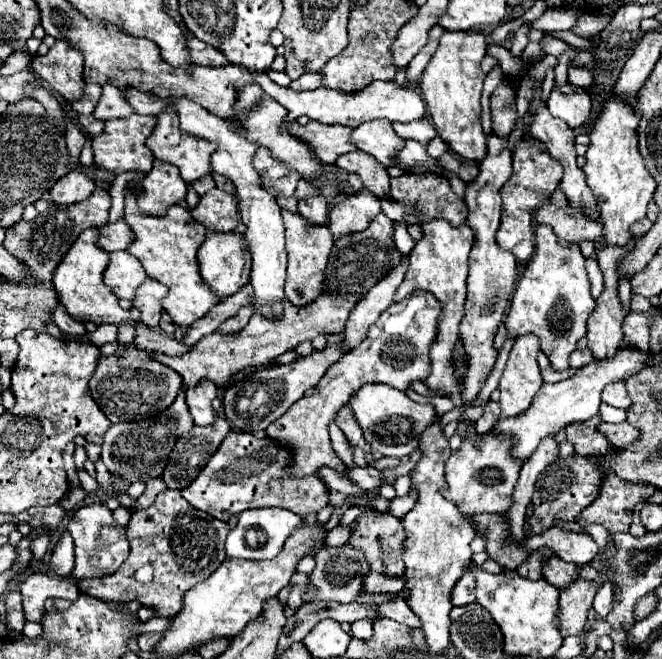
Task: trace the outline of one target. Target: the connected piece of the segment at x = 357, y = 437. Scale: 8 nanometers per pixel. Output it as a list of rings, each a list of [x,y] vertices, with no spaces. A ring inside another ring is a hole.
[[[344,406],[338,411],[335,423],[353,445],[360,447],[365,453],[372,452],[372,448],[366,443],[362,430],[354,419],[353,412],[349,406]]]

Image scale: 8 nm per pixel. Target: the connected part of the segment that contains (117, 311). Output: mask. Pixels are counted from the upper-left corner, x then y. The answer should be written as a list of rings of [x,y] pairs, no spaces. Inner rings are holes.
[[[86,229],[84,233],[80,233],[80,237],[76,239],[76,243],[72,245],[72,249],[64,255],[64,261],[60,261],[60,265],[56,267],[54,273],[54,289],[58,293],[60,303],[64,305],[66,313],[70,317],[74,317],[76,321],[94,321],[96,325],[102,323],[126,323],[134,329],[138,329],[140,319],[134,319],[130,315],[130,311],[124,311],[118,305],[118,299],[114,297],[112,289],[108,289],[102,281],[102,273],[104,273],[104,265],[108,265],[108,253],[104,253],[102,249],[96,249],[96,233],[98,229]]]

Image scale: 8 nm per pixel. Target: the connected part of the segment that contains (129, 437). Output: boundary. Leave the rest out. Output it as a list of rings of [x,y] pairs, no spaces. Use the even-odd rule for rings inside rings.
[[[182,387],[182,391],[178,393],[174,405],[168,407],[158,417],[132,421],[132,423],[116,423],[108,427],[102,443],[102,461],[114,477],[120,477],[128,483],[134,483],[138,479],[148,481],[148,479],[160,477],[160,473],[164,471],[164,465],[168,463],[168,453],[172,451],[176,437],[180,437],[180,433],[188,431],[188,427],[192,429],[194,425],[188,413],[188,405],[184,401],[184,393],[186,393],[186,387]]]

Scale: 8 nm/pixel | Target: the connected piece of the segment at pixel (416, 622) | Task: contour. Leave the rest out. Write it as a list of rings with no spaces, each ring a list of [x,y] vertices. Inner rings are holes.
[[[394,599],[394,601],[382,603],[380,605],[380,617],[394,619],[398,623],[404,623],[404,625],[412,627],[412,629],[420,627],[420,619],[416,617],[416,613],[412,613],[412,609],[406,605],[404,599]]]

